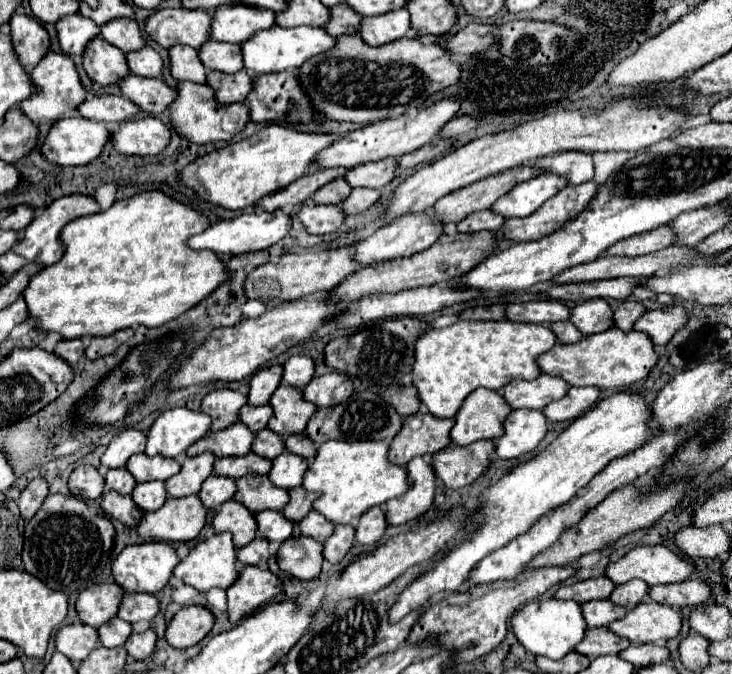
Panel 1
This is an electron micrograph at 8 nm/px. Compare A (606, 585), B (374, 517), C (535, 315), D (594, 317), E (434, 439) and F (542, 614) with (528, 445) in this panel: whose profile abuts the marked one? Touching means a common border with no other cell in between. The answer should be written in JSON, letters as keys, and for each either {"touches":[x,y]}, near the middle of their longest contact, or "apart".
{"A":"apart","B":"apart","C":"apart","D":"apart","E":"apart","F":"apart"}

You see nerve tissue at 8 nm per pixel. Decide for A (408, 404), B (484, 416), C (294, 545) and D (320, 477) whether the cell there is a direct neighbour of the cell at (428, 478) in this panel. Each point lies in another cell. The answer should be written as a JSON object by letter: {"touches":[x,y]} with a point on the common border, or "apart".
{"A":"apart","B":"apart","C":"apart","D":{"touches":[405,491]}}

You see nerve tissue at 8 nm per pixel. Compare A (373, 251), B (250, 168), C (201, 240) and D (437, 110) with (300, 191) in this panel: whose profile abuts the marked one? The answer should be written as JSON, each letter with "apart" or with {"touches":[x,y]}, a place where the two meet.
{"A":"apart","B":{"touches":[283,187]},"C":{"touches":[266,210]},"D":{"touches":[331,167]}}

